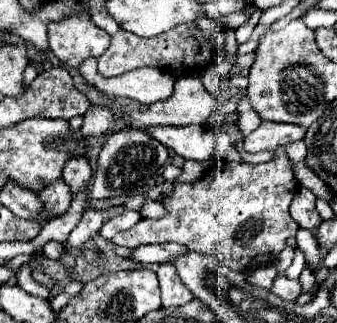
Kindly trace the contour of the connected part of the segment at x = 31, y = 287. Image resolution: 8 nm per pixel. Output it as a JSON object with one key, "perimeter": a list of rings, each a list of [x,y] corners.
{"perimeter":[[[21,265],[21,273],[17,277],[17,283],[23,291],[27,291],[29,295],[35,295],[35,297],[41,297],[41,299],[49,299],[49,291],[45,291],[45,287],[41,283],[37,283],[33,277],[31,277],[31,267],[29,265]]]}

